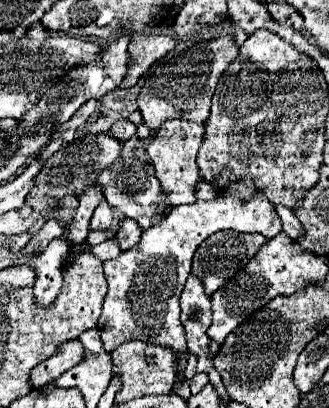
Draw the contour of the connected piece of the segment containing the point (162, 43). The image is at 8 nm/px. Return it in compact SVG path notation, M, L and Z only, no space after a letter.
M134 33L128 45L130 61L128 61L128 73L120 85L120 89L132 87L146 71L148 67L164 57L172 47L176 45L174 37L168 35L138 35Z

